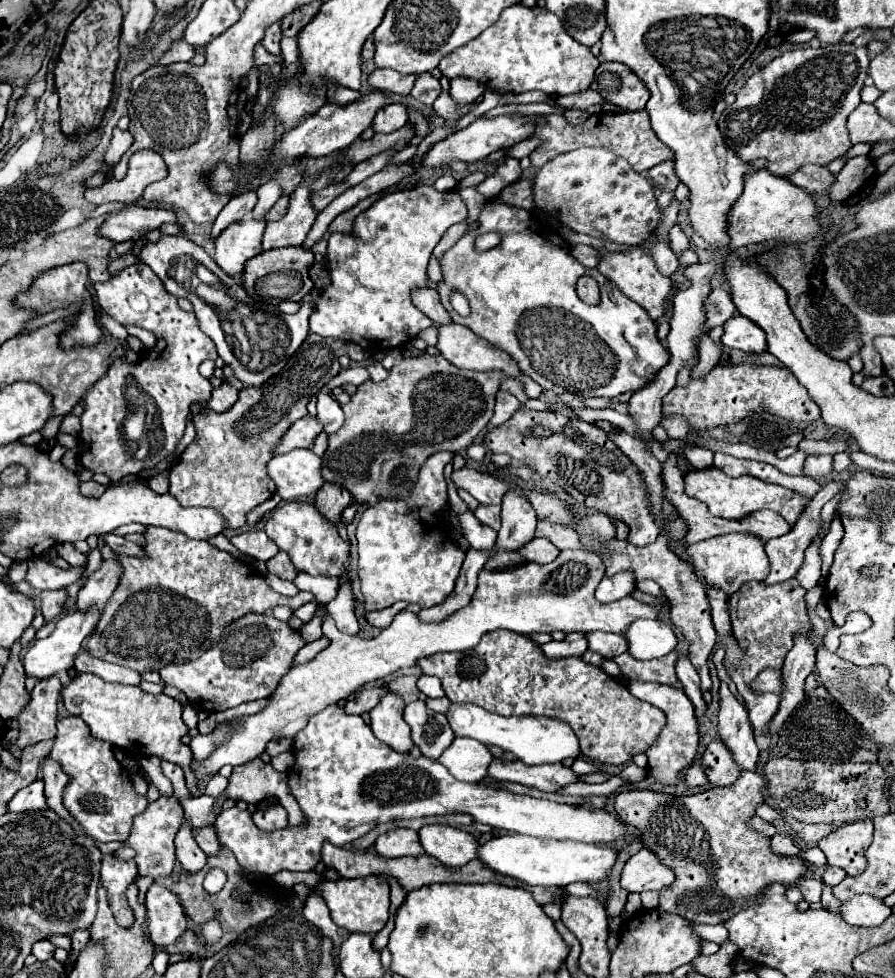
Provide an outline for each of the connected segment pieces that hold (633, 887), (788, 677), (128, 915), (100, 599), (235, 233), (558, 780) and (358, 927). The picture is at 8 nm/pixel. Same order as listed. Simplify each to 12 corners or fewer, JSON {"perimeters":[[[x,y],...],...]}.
{"perimeters":[[[647,847],[623,867],[627,891],[661,891],[675,881],[671,867]],[[805,637],[785,657],[783,693],[767,725],[775,735],[803,699],[815,669],[815,649]],[[107,853],[99,885],[115,921],[133,925],[133,911],[125,899],[137,879],[133,859],[123,861]],[[111,553],[87,577],[77,609],[91,603],[103,609],[115,591],[123,567]],[[239,221],[215,241],[215,263],[231,277],[263,251],[263,221]],[[493,759],[489,777],[557,793],[579,775],[563,763]],[[381,877],[323,881],[331,919],[375,935],[389,919]]]}

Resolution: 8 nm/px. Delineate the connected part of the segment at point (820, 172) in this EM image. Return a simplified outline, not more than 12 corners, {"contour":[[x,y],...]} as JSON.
{"contour":[[805,165],[791,183],[825,195],[835,183],[827,167]]}

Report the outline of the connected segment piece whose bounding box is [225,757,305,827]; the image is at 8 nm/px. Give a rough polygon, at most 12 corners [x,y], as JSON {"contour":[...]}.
{"contour":[[257,757],[233,767],[225,795],[259,803],[277,797],[289,823],[305,815],[289,791],[287,773]]}

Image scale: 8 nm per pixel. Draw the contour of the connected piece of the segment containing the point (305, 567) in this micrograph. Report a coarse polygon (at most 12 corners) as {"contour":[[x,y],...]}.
{"contour":[[291,501],[265,533],[297,571],[341,577],[351,543],[313,503]]}

